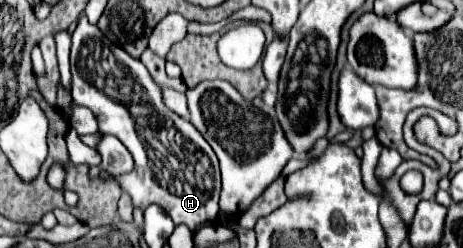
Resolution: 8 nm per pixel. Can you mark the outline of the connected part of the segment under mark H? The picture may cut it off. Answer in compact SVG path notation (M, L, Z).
M80 16L72 32L70 68L74 104L90 108L98 120L100 132L116 136L132 152L136 162L134 170L116 177L116 182L122 192L130 194L134 206L144 210L148 204L158 204L174 222L186 224L192 232L216 222L220 212L218 158L188 120L164 106L160 86L152 80L146 66L114 46L96 26L90 26L86 16Z

